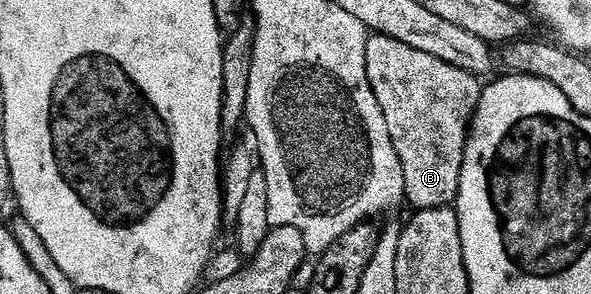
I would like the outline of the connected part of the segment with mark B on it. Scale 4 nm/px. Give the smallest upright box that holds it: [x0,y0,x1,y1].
[367,33,483,211]

